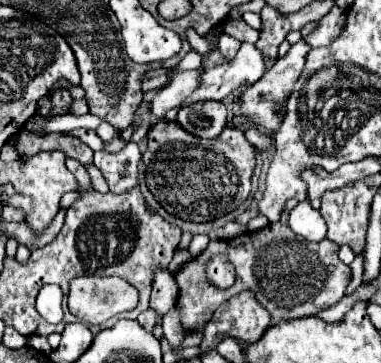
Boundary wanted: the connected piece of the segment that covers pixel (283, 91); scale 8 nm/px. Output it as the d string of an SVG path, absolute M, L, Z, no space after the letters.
M303 41L295 43L285 57L279 57L275 61L275 65L263 73L263 77L259 81L247 85L241 91L241 95L239 95L239 111L241 111L241 115L245 119L249 119L253 125L263 127L267 131L273 131L273 133L279 131L279 127L281 127L281 123L285 119L287 99L289 99L289 95L293 91L293 85L297 83L297 79L299 79L299 75L303 71L307 51L309 51L309 47Z

